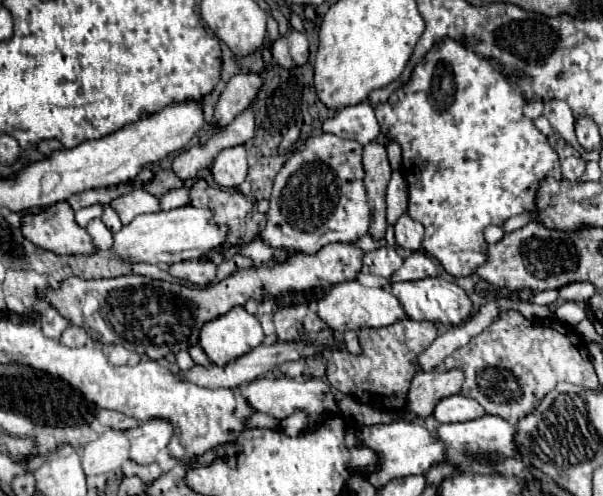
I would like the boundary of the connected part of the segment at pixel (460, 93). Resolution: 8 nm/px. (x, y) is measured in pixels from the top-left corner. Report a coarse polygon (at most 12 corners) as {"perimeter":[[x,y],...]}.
{"perimeter":[[445,37],[375,107],[453,277],[563,179],[523,95]]}

